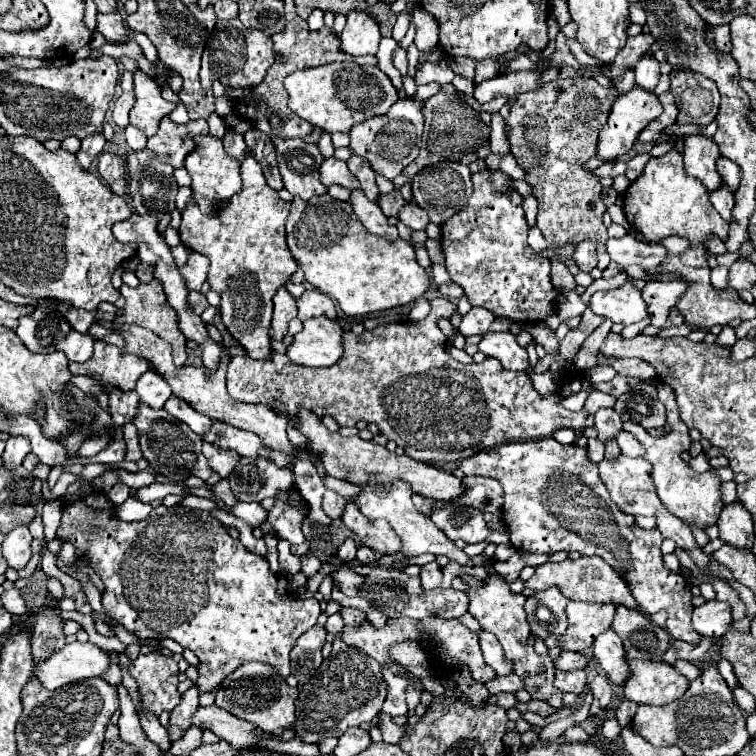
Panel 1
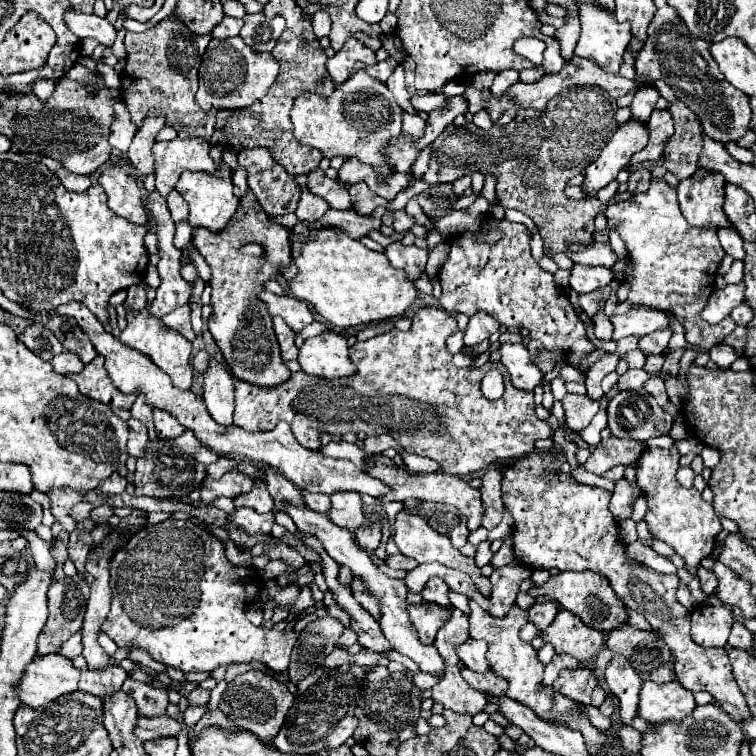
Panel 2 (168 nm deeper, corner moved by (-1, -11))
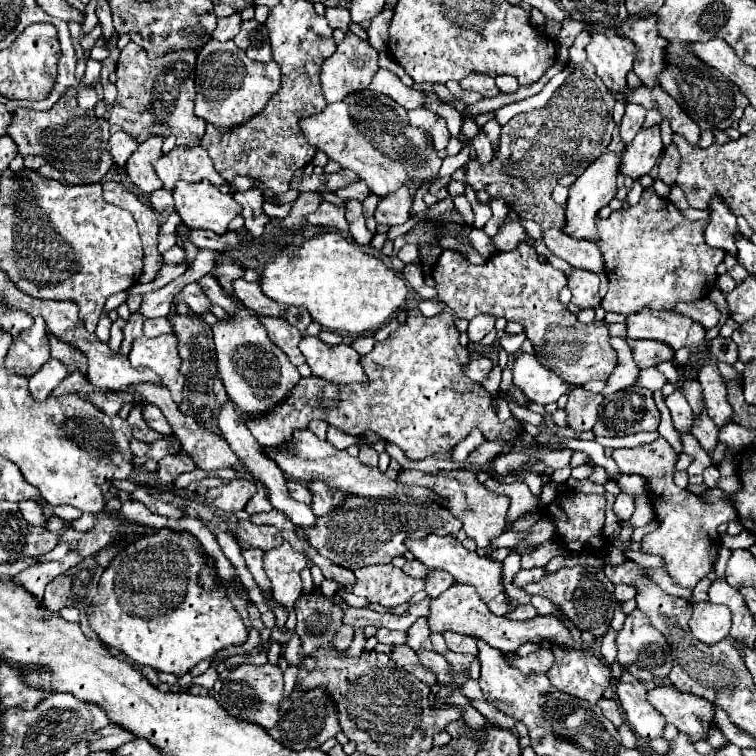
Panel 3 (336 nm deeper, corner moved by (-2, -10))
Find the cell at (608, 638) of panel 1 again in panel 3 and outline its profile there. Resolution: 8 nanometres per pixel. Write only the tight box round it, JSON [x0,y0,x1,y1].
[616,670,666,740]

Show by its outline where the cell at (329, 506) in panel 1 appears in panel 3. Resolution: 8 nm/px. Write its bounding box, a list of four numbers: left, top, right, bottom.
[288,480,312,504]

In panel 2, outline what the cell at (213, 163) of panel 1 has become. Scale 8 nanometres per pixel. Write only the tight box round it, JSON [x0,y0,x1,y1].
[175,163,239,231]

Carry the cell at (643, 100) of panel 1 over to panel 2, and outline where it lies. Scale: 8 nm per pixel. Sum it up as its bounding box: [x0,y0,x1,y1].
[583,121,647,195]

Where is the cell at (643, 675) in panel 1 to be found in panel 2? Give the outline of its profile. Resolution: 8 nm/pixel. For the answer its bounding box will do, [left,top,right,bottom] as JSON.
[639,681,695,723]

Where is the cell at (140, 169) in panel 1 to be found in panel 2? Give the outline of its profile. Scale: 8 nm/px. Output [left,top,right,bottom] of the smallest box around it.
[147,191,191,317]

